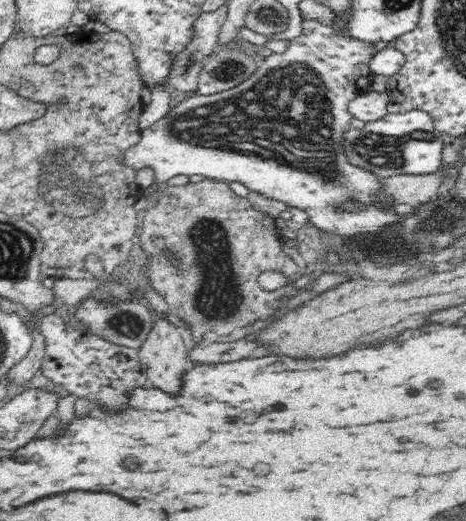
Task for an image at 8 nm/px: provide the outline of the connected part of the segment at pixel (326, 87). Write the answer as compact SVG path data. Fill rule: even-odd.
M303 19L302 28L301 35L290 41L289 48L285 53L272 54L270 57L263 59L263 64L255 70L255 73L253 73L249 79L243 80L239 85L227 91L221 91L221 93L211 95L190 93L187 98L177 101L174 107L169 108L169 113L167 113L165 117L161 117L161 119L158 119L153 125L141 131L139 141L135 142L135 145L130 145L127 149L124 149L120 153L118 161L136 173L143 169L150 169L154 173L155 180L159 183L169 181L169 179L173 179L175 176L187 176L189 178L191 175L204 175L207 178L228 183L240 181L246 185L248 190L257 190L257 192L261 192L265 194L265 196L269 196L269 198L283 201L286 208L301 207L306 209L310 217L309 222L312 222L321 229L340 233L341 239L347 236L362 234L365 231L379 231L379 227L383 227L383 225L394 224L394 221L398 220L399 216L394 212L385 212L381 210L381 208L369 208L356 214L337 214L333 212L333 208L331 208L331 206L347 198L358 199L359 201L376 201L383 204L393 204L390 199L389 201L382 201L382 199L376 197L380 178L375 173L369 173L361 167L351 165L346 160L343 151L341 151L341 137L344 131L349 129L347 122L352 118L352 115L347 111L346 105L349 101L355 99L355 97L362 96L371 90L369 85L371 84L373 73L369 69L368 61L373 57L371 52L374 44L336 35L330 27L318 21L304 21Z

